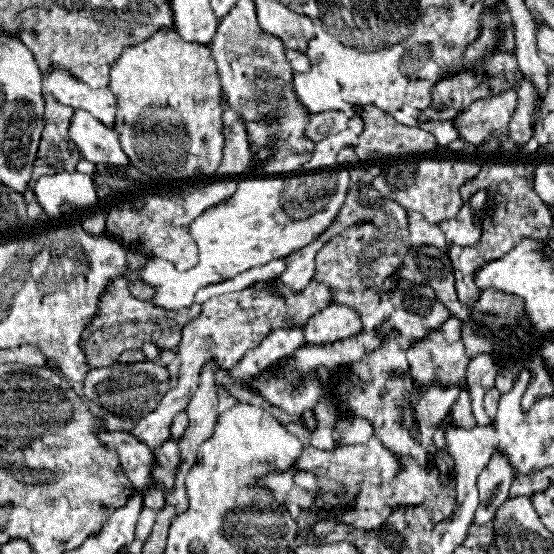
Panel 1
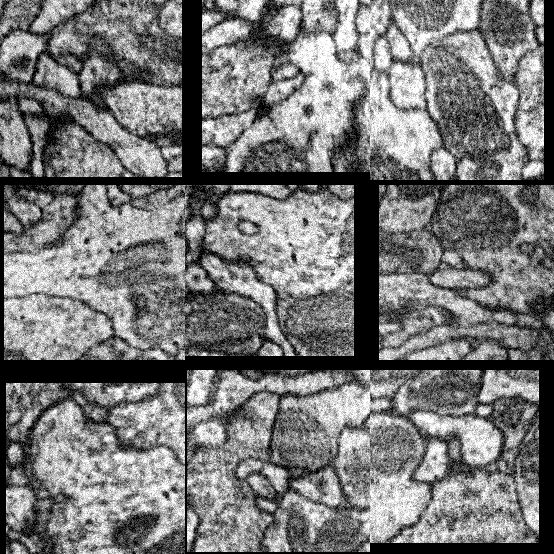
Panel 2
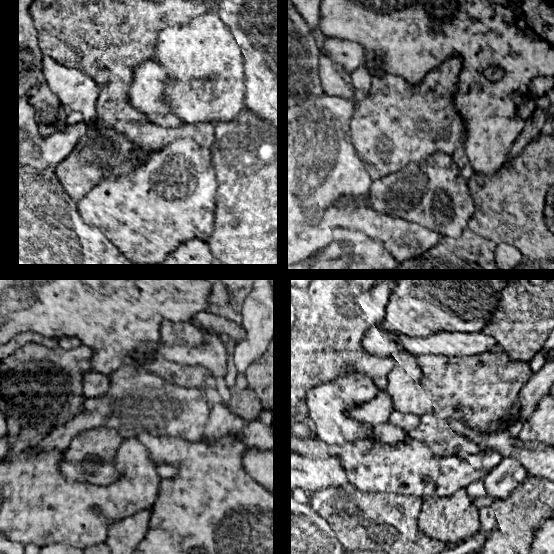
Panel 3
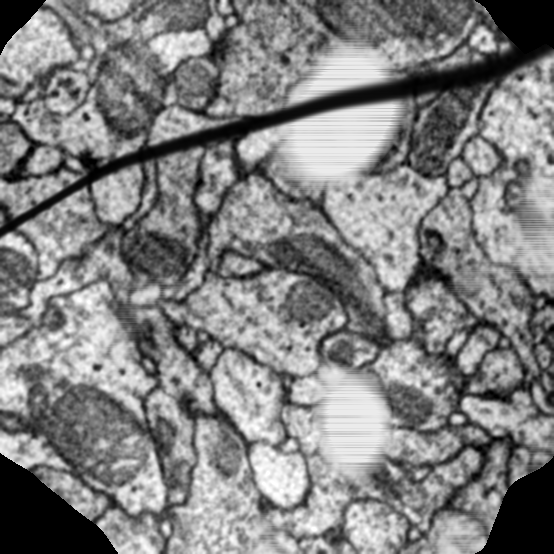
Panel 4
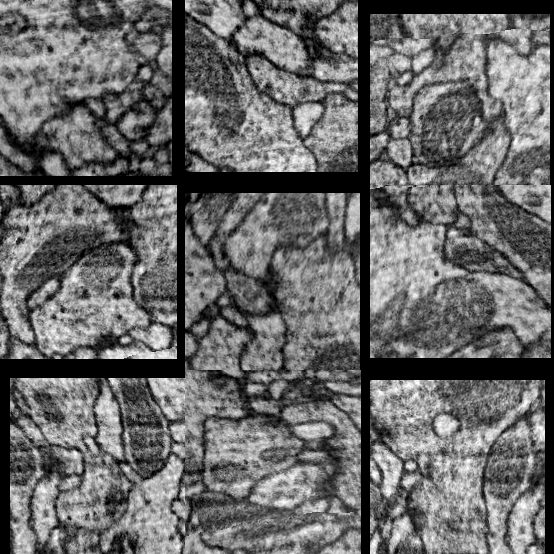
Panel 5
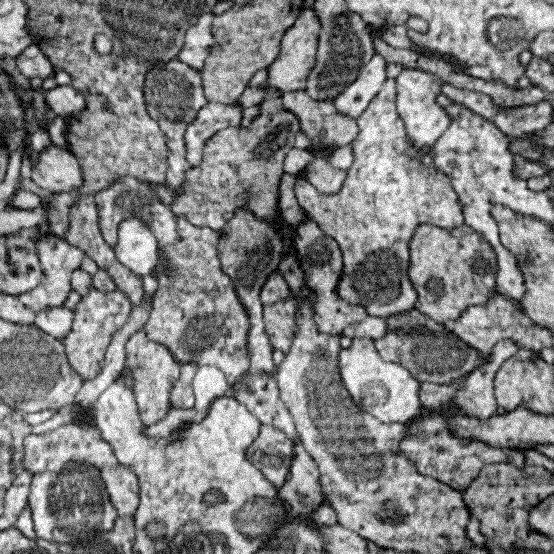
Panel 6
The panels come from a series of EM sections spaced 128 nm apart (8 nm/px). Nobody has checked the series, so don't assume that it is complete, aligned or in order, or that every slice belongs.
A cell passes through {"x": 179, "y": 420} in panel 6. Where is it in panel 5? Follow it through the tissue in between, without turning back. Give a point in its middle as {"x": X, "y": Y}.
{"x": 408, "y": 216}

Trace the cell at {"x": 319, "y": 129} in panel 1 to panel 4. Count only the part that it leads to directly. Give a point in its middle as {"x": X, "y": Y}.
{"x": 481, "y": 158}

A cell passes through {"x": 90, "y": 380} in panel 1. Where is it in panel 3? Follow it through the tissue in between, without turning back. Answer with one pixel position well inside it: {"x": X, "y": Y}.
{"x": 139, "y": 401}

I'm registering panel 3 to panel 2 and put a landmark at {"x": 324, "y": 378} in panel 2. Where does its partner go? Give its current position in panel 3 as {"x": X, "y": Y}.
{"x": 433, "y": 348}

